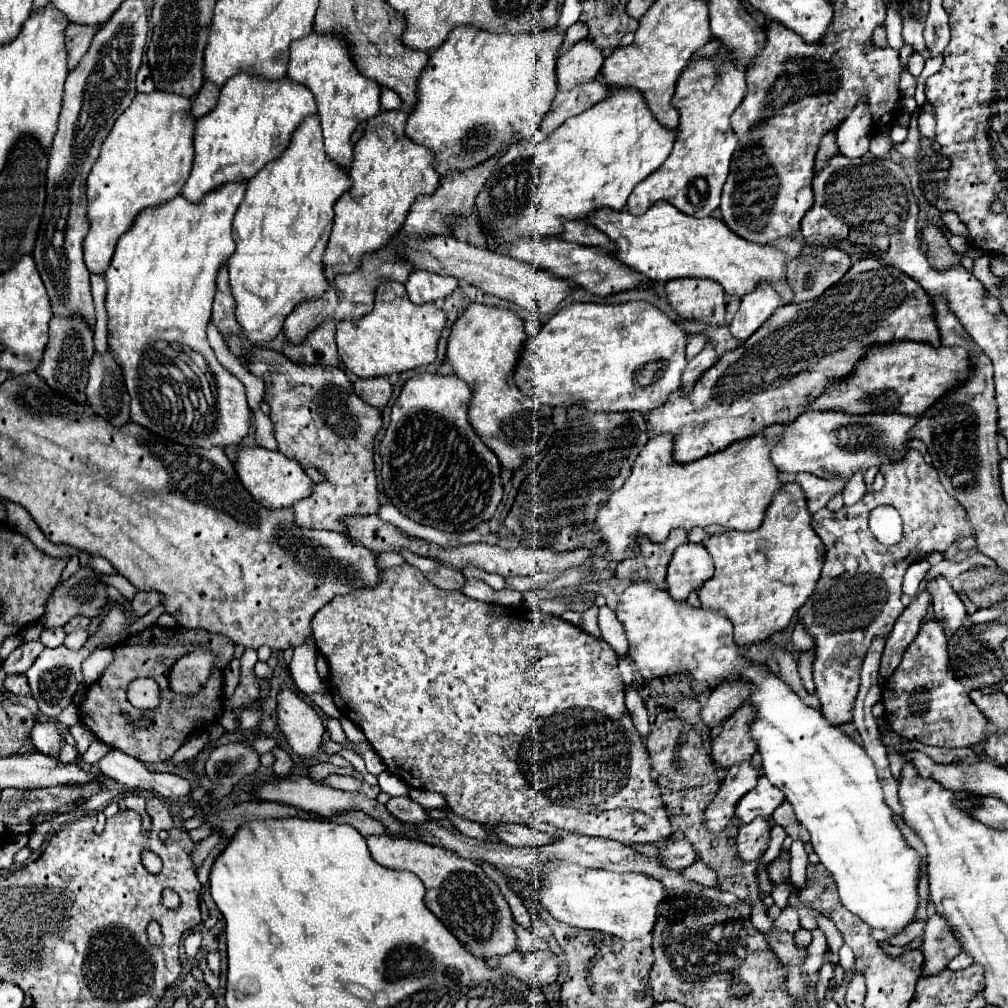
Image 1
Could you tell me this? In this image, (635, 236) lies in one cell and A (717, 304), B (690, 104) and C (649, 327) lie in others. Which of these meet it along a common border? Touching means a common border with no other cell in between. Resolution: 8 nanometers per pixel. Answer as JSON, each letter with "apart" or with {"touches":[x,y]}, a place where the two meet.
{"A":{"touches":[699,278]},"B":{"touches":[671,204]},"C":"apart"}

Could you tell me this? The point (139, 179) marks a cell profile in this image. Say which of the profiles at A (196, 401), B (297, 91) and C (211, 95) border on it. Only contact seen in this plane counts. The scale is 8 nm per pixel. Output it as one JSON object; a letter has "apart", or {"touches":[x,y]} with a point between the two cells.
{"A":{"touches":[133,224]},"B":{"touches":[192,158]},"C":{"touches":[189,110]}}

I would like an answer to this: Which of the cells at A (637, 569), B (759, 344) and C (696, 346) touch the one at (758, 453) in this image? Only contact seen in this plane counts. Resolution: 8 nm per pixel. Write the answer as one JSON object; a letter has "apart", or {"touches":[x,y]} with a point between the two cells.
{"A":{"touches":[651,541]},"B":{"touches":[702,456]},"C":"apart"}

